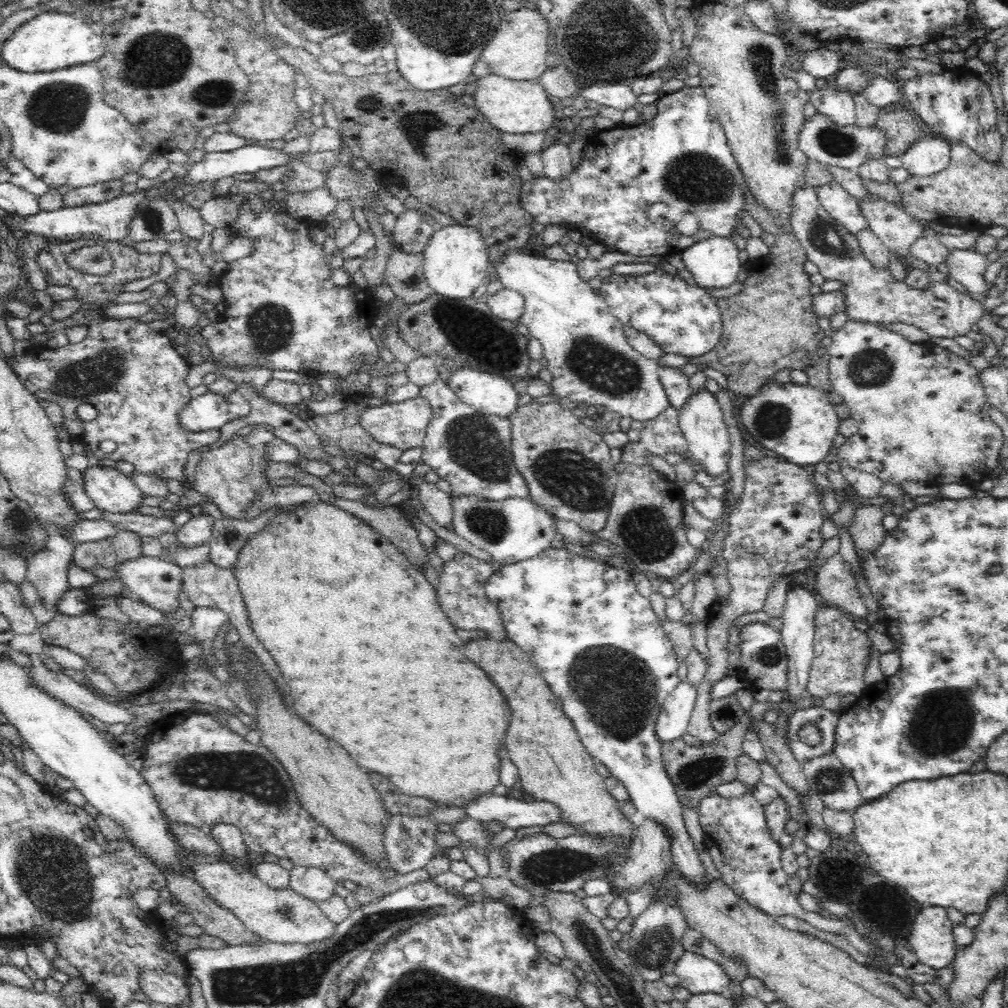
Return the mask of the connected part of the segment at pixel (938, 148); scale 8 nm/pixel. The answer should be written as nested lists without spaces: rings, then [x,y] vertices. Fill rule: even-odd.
[[[938,135],[919,138],[900,157],[901,166],[915,177],[937,175],[950,164],[951,145]]]

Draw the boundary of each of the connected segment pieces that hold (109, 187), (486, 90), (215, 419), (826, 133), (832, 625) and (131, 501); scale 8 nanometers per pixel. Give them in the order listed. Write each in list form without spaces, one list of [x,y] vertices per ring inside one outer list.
[[[118,179],[70,189],[64,195],[64,207],[84,206],[90,203],[100,204],[112,200],[122,194],[122,186],[124,182]]]
[[[494,74],[477,80],[477,90],[472,94],[475,107],[493,127],[510,134],[536,134],[546,132],[553,137],[558,131],[558,107],[549,100],[549,94],[540,81],[516,81]]]
[[[206,391],[191,399],[179,413],[180,425],[184,431],[194,433],[220,429],[227,422],[250,414],[250,403],[245,396],[236,391],[218,394]]]
[[[818,111],[813,116],[805,117],[803,120],[798,142],[800,150],[806,154],[809,160],[853,171],[858,171],[860,165],[870,158],[883,158],[884,146],[886,146],[884,133],[876,125],[871,127],[860,127],[856,123],[840,125]]]
[[[819,606],[815,614],[814,656],[809,670],[807,692],[809,696],[826,698],[830,694],[848,696],[861,695],[869,687],[864,683],[864,672],[868,666],[868,654],[872,640],[866,632],[854,627],[854,621],[838,607]]]
[[[94,465],[82,472],[84,490],[95,507],[114,513],[132,513],[143,505],[143,492],[132,477],[114,467]]]

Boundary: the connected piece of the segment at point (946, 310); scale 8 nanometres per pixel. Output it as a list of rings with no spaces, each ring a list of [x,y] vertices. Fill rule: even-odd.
[[[804,185],[798,188],[792,198],[792,214],[791,214],[791,229],[793,235],[799,240],[799,243],[806,251],[808,261],[814,263],[819,273],[827,280],[837,280],[841,282],[841,292],[844,294],[844,314],[852,321],[861,321],[874,325],[884,325],[888,327],[894,323],[904,323],[915,326],[930,335],[930,338],[950,338],[956,339],[956,336],[965,336],[966,333],[972,331],[972,326],[978,325],[985,313],[985,297],[980,296],[978,299],[971,298],[967,294],[962,294],[952,288],[947,282],[931,281],[924,289],[911,288],[906,282],[895,280],[890,273],[890,268],[875,268],[864,255],[864,251],[860,248],[857,235],[846,230],[843,224],[836,223],[832,220],[827,210],[821,205],[818,200],[817,187]]]

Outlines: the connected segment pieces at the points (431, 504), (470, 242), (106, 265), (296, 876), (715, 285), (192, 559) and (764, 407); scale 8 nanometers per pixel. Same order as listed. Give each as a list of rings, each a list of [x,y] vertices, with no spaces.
[[[424,476],[412,479],[410,483],[413,487],[418,486],[418,489],[415,489],[418,490],[418,498],[433,520],[440,526],[453,530],[451,495],[438,489],[434,483],[425,481]]]
[[[457,223],[436,227],[422,252],[424,275],[429,287],[436,295],[452,300],[473,297],[478,286],[483,284],[483,279],[492,275],[487,248],[488,245],[480,231],[472,226]]]
[[[84,243],[67,254],[68,265],[80,273],[108,275],[113,270],[113,258],[102,245]]]
[[[294,867],[290,870],[291,889],[316,903],[329,900],[336,894],[336,883],[320,868]]]
[[[711,236],[710,238],[694,243],[681,252],[682,261],[686,264],[686,270],[692,274],[694,284],[706,290],[726,288],[738,280],[741,269],[739,249],[728,237]]]
[[[172,533],[161,534],[157,537],[162,543],[164,554],[168,560],[182,567],[182,570],[189,566],[202,564],[210,559],[208,544],[196,548],[186,548],[178,545],[177,537]]]
[[[773,380],[764,383],[755,395],[744,400],[740,422],[758,444],[776,452],[778,458],[805,468],[825,460],[841,422],[827,393],[808,384],[797,385],[791,381],[779,384]]]

